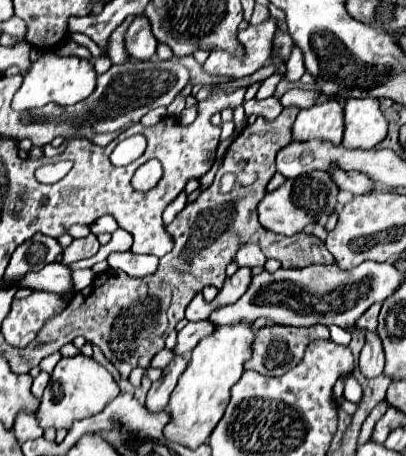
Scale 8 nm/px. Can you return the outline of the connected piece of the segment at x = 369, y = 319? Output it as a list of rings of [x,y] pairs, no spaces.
[[[383,302],[373,304],[355,323],[357,328],[365,328],[375,331],[378,325],[377,316],[380,312]]]

